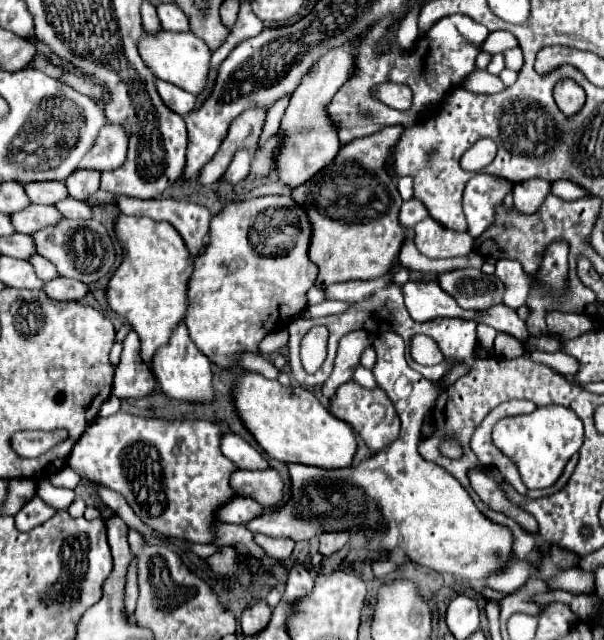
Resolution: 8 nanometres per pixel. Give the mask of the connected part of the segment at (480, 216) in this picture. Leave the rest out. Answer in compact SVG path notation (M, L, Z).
M477 173L469 179L463 191L463 211L467 217L467 233L471 237L479 237L487 225L493 223L495 205L503 203L503 197L511 189L513 183L487 173Z

